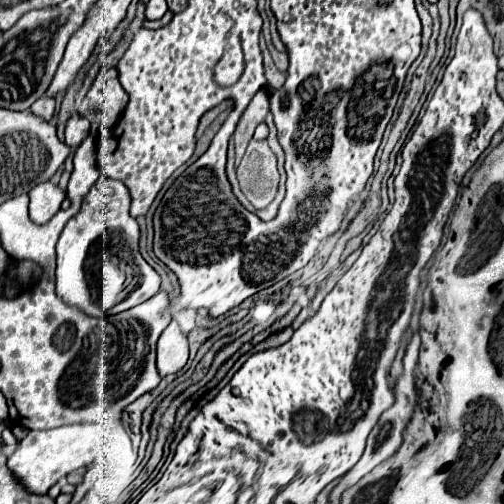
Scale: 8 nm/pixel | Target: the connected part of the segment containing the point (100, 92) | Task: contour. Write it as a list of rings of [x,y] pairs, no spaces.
[[[113,67],[101,71],[87,95],[93,99],[93,103],[101,105],[113,117],[119,117],[127,105],[127,91],[123,89],[119,73]]]

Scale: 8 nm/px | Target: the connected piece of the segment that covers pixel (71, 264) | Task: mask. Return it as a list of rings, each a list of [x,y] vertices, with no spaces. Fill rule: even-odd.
[[[103,175],[87,193],[81,211],[67,221],[57,241],[57,293],[65,303],[75,303],[75,307],[81,307],[87,315],[107,317],[121,313],[153,297],[161,287],[159,273],[139,253],[139,223],[129,209],[131,195],[125,183]],[[63,267],[69,289],[59,291]],[[107,281],[113,281],[115,297],[113,293],[105,295]]]

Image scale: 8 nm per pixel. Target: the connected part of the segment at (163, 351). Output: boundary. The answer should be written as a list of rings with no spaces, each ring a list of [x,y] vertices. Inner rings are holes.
[[[173,319],[157,341],[157,369],[159,369],[159,375],[165,377],[169,373],[177,373],[179,369],[183,369],[187,359],[189,359],[187,335],[179,329],[179,323]]]

